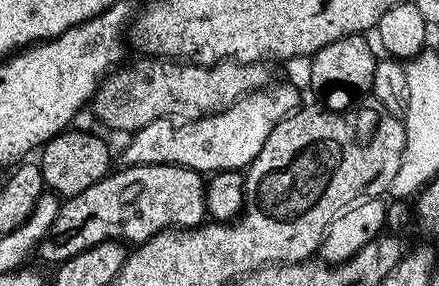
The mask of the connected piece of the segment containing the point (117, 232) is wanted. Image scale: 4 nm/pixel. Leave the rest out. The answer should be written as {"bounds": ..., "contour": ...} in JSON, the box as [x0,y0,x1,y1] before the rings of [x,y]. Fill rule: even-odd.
{"bounds":[40,164,207,266],"contour":[[[179,164],[122,166],[119,172],[111,171],[100,182],[88,186],[88,190],[80,190],[80,194],[61,201],[56,222],[52,222],[48,234],[42,239],[40,253],[51,266],[57,266],[97,244],[125,242],[127,245],[137,246],[171,228],[197,228],[207,216],[206,180],[203,173]]]}

